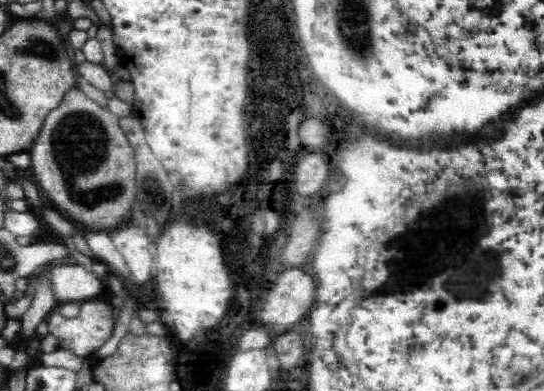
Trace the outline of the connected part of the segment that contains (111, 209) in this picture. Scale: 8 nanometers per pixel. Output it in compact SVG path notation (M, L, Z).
M75 87L63 95L59 107L47 113L41 128L40 135L27 152L37 187L45 190L54 205L59 205L58 213L63 213L69 221L89 231L114 231L132 219L136 195L135 155L129 138L119 126L119 118L109 113L107 106L99 107Z

